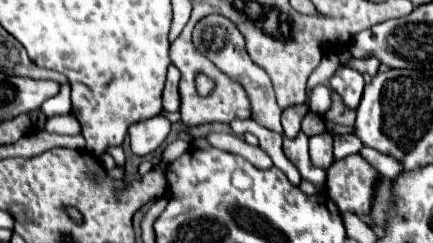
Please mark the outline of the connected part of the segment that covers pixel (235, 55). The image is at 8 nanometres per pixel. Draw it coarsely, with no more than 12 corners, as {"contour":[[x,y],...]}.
{"contour":[[212,16],[194,44],[248,90],[251,118],[283,135],[266,70],[232,20]]}

